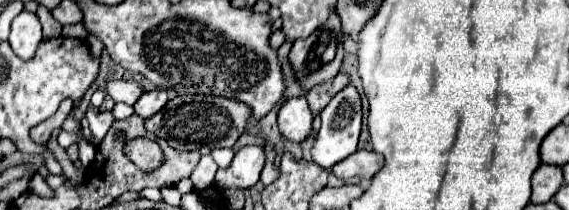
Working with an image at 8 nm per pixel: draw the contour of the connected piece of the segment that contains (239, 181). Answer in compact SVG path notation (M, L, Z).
M258 145L242 147L236 153L236 157L228 169L218 169L216 185L224 187L224 189L230 189L230 187L250 189L260 181L264 163L266 163L264 147L258 147Z

